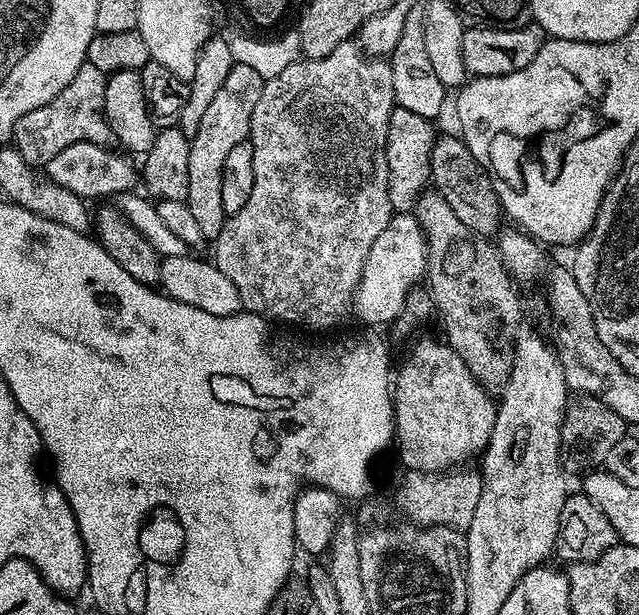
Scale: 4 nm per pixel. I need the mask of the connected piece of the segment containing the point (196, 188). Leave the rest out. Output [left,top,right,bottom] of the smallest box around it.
[185,64,264,242]

